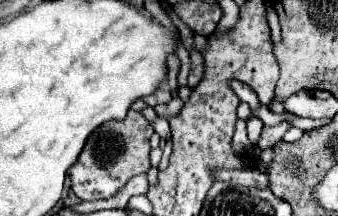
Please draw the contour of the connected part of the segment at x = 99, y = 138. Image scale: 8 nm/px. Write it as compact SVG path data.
M128 110L128 116L120 122L102 124L102 128L96 128L88 142L84 144L76 164L72 164L70 180L72 180L72 192L80 200L102 200L114 196L132 176L142 174L150 168L150 136L152 136L150 122L136 110Z

